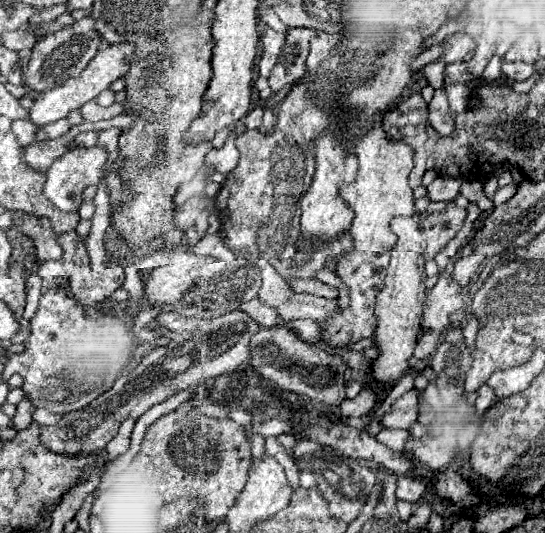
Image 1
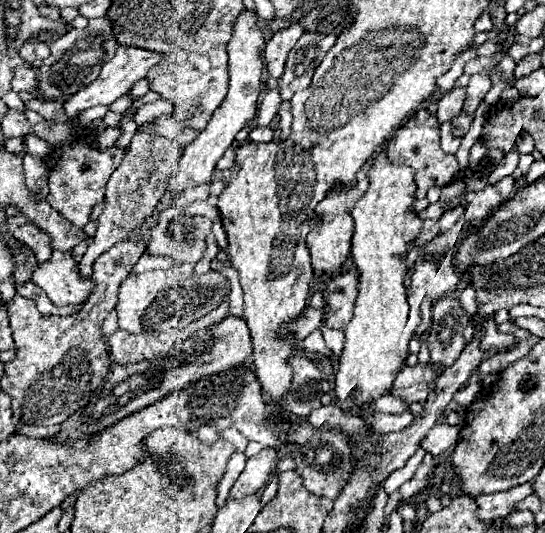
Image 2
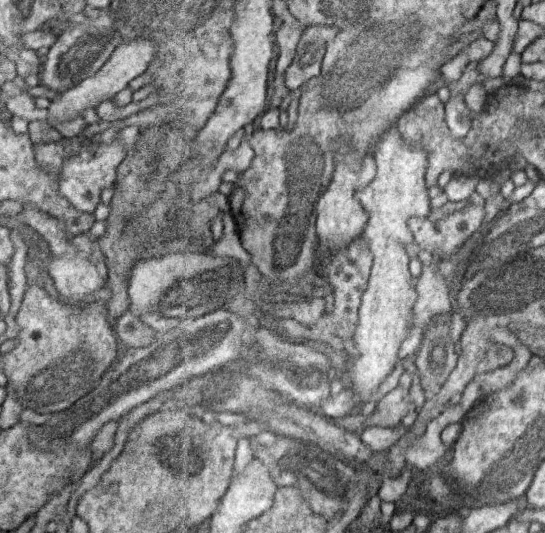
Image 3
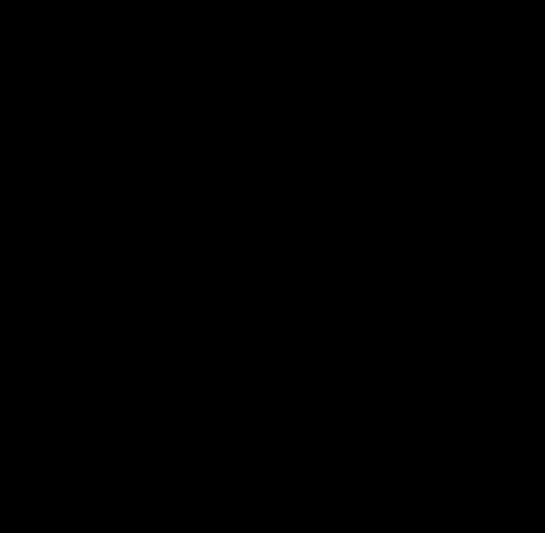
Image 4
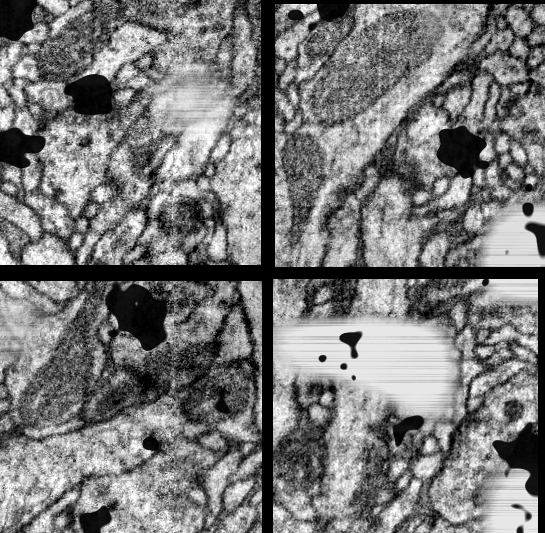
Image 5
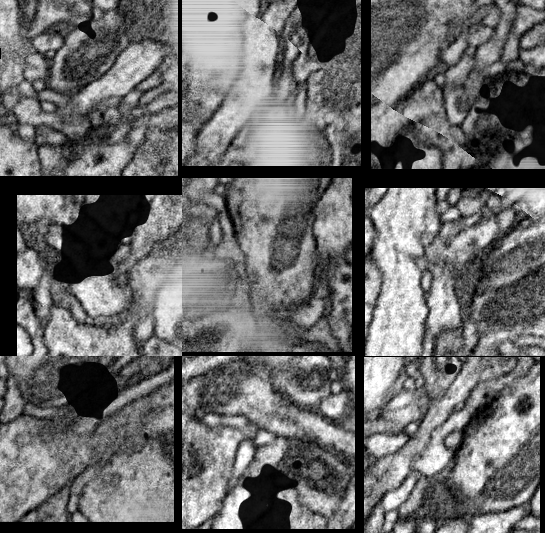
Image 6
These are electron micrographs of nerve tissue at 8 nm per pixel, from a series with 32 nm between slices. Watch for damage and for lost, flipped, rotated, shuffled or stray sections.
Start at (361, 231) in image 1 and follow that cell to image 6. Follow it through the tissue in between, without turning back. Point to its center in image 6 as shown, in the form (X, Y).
(395, 339)

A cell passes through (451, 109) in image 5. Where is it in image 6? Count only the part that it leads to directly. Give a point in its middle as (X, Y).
(456, 77)

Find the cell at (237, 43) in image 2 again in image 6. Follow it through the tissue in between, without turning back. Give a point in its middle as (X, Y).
(255, 87)

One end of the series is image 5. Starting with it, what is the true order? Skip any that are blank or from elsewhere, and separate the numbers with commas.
5, 2, 6, 3, 1

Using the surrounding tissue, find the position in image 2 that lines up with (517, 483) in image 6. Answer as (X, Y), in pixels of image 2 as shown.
(521, 462)

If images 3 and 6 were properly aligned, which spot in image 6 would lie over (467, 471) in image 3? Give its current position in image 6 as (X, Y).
(471, 478)

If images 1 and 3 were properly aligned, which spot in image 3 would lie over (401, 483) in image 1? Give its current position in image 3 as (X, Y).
(385, 483)

